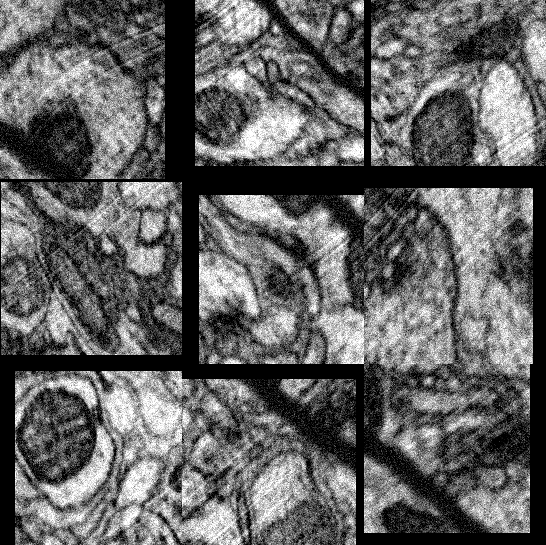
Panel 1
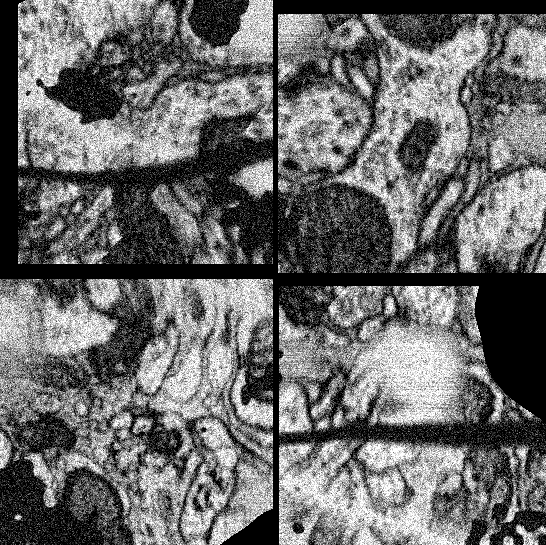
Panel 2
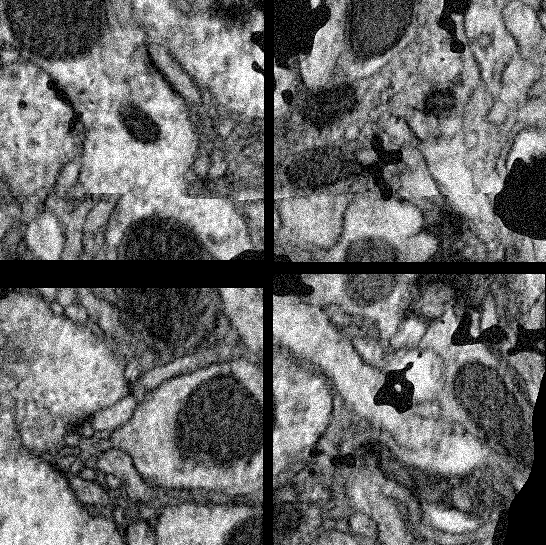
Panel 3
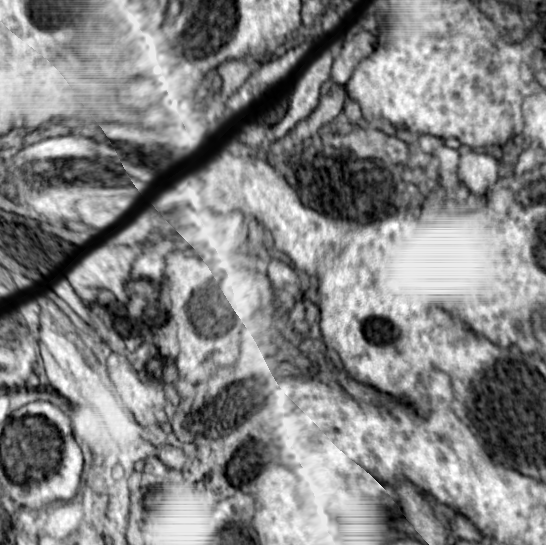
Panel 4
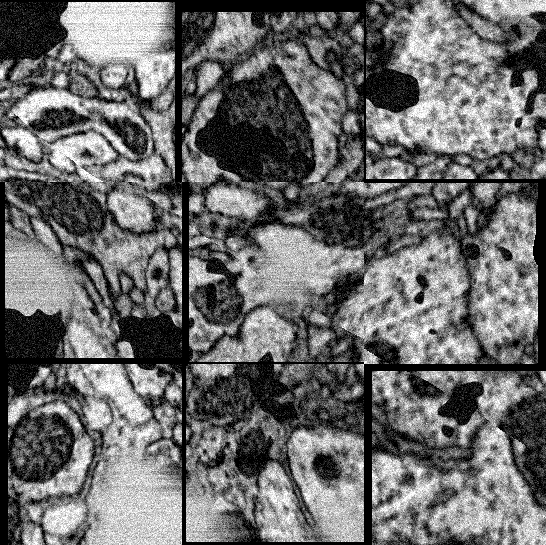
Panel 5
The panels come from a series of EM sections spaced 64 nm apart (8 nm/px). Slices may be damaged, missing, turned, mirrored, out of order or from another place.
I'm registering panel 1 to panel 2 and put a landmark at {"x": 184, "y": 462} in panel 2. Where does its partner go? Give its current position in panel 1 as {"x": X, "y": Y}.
{"x": 174, "y": 507}

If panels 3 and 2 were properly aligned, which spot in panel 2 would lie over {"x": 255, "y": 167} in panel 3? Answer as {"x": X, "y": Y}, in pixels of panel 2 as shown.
{"x": 541, "y": 107}

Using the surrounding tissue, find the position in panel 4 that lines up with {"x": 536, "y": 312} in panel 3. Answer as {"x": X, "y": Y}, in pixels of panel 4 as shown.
{"x": 31, "y": 317}

